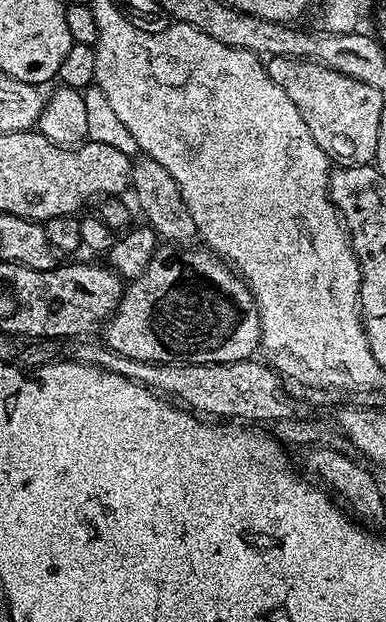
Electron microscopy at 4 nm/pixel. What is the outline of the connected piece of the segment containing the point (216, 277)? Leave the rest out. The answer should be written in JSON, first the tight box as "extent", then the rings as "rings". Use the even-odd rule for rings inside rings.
{"extent":[102,247,260,364],"rings":[[[207,247],[176,250],[173,256],[157,254],[137,280],[125,287],[114,315],[103,325],[102,344],[126,358],[152,364],[232,364],[250,360],[260,348],[260,311],[247,284]]]}

